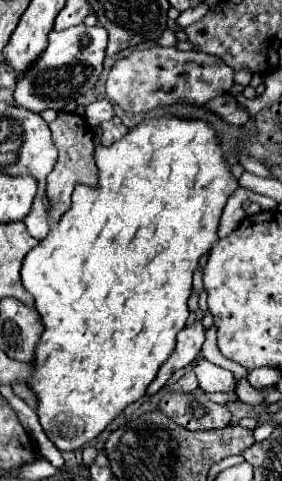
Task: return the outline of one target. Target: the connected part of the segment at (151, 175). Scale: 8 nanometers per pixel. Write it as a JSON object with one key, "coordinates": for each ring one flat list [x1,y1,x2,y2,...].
{"coordinates":[[172,114,160,116,160,118,146,118,138,126,130,128,128,134,122,140,114,142,112,146,102,146,102,142,96,142,94,138,94,158,98,166,98,186,78,184,74,188,70,210,48,232,48,236,26,254,24,266,22,266,22,284,34,296,36,310,40,312,42,322,44,322,44,334,36,346,36,372,30,382,30,388,36,392,40,400,38,404,40,424,58,450,76,450,88,444,128,404,144,396,148,384,156,378,156,372,162,366,162,362,166,362,166,358,170,358,170,354,174,352,176,334,186,326,186,320,188,320,186,300,192,294,194,270,198,268,198,260,204,254,208,254,212,246,218,242,218,226,220,226,222,210,228,198,240,186,238,178,232,174,232,168,226,162,226,156,222,152,222,142,214,126,204,120,194,120,194,118,178,118]]}

